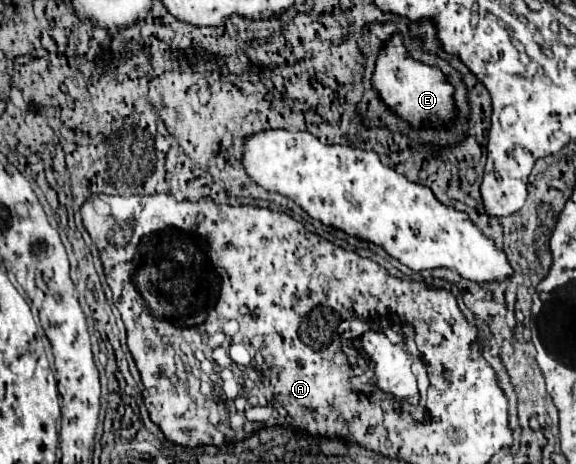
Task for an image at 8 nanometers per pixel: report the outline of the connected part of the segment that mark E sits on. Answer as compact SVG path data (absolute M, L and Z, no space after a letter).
M394 35L392 41L382 49L376 71L374 71L374 87L378 89L382 101L392 107L398 115L408 119L414 127L420 127L422 121L430 123L444 123L454 117L454 105L452 105L452 85L444 79L444 75L436 67L422 65L406 55L402 37Z

